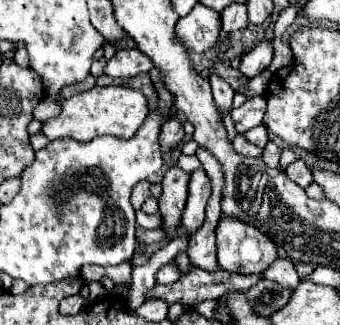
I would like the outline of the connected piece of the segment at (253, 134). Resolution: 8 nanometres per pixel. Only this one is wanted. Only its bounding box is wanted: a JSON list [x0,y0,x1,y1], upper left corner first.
[245,125,269,149]

